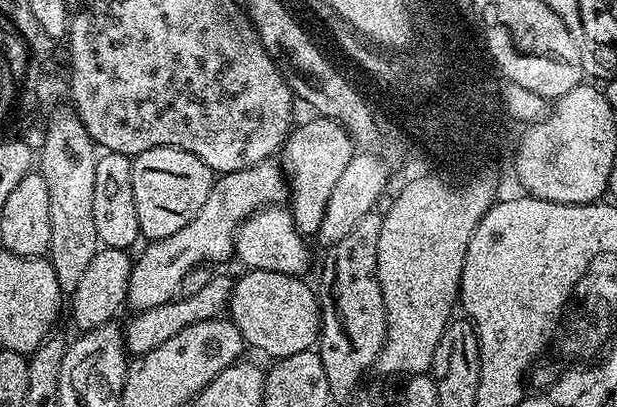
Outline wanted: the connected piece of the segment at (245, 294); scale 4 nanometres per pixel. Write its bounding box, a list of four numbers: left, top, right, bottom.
[229,269,319,359]

